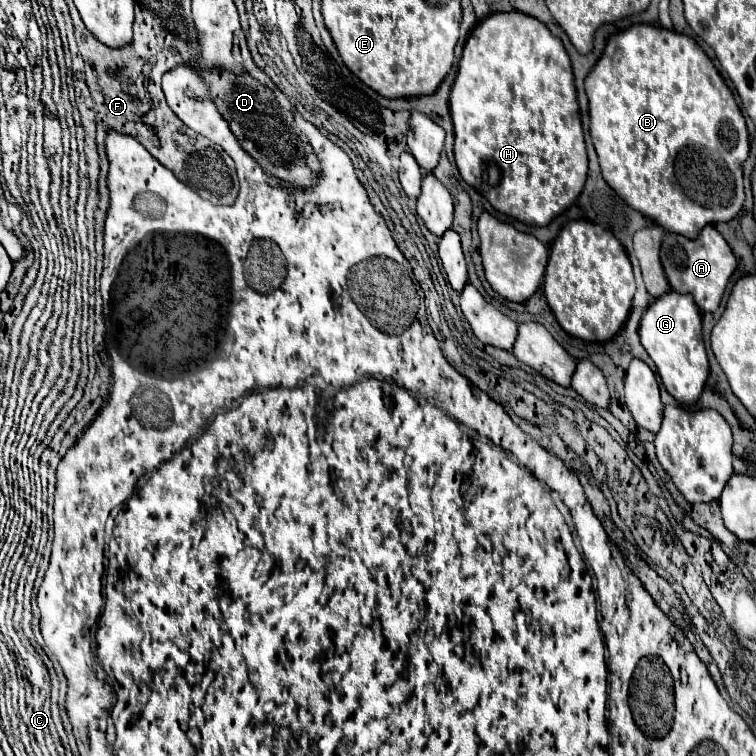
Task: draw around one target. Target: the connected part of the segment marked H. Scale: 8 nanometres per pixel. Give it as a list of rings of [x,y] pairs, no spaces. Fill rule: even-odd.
[[[497,12],[491,14],[483,20],[477,22],[477,26],[469,32],[469,38],[463,48],[463,56],[459,62],[457,78],[451,88],[449,96],[449,108],[451,108],[451,118],[455,126],[455,162],[457,168],[463,176],[463,180],[473,186],[483,198],[489,200],[489,204],[501,212],[507,214],[519,222],[531,224],[531,226],[547,226],[555,216],[559,216],[563,210],[567,210],[583,190],[585,178],[587,178],[587,152],[585,152],[585,140],[583,140],[583,130],[581,130],[581,118],[579,118],[579,104],[577,104],[577,94],[575,94],[575,84],[573,84],[573,70],[569,56],[565,52],[565,46],[555,38],[543,22],[537,18],[531,18],[521,12]]]

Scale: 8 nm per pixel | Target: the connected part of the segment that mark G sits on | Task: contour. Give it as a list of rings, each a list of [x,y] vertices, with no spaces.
[[[671,290],[659,296],[645,310],[639,326],[639,336],[643,348],[655,362],[667,392],[681,404],[697,402],[709,376],[709,362],[701,334],[701,312],[695,306],[691,294],[679,294]]]

